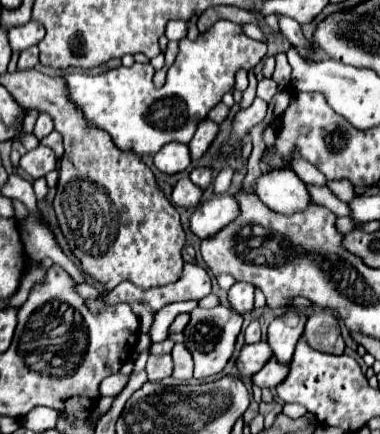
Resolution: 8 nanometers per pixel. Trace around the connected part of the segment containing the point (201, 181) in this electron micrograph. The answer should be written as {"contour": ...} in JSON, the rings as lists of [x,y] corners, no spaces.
{"contour":[[[195,168],[189,178],[193,180],[193,184],[197,184],[201,190],[205,190],[213,180],[213,172],[209,168]]]}

